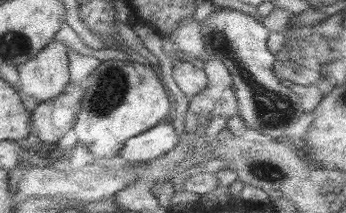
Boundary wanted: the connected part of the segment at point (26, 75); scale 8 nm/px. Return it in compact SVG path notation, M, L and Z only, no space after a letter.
M53 39L40 52L37 52L35 57L17 66L22 85L21 94L33 97L39 104L53 99L59 93L63 93L65 87L70 83L68 50L69 48L63 41Z

